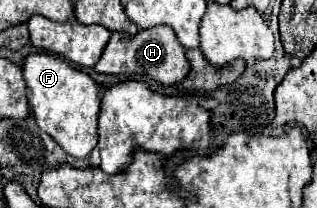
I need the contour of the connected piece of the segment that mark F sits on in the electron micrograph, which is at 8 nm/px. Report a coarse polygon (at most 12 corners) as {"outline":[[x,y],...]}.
{"outline":[[68,60],[22,64],[40,130],[70,156],[98,142],[98,84]]}

